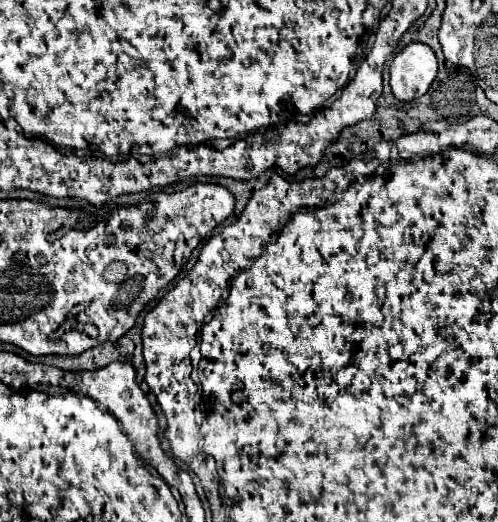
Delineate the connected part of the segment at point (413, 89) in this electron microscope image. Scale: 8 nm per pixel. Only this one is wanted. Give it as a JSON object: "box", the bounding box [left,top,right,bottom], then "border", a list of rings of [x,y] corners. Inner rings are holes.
{"box":[391,43,437,101],"border":[[[411,43],[391,63],[391,89],[399,101],[413,101],[427,93],[437,77],[437,57],[425,43]]]}

